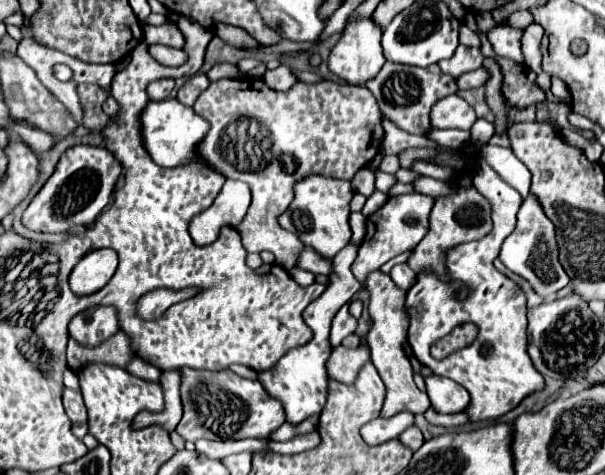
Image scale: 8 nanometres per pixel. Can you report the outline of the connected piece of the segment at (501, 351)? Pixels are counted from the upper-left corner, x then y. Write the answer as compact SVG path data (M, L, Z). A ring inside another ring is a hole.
M474 144L472 148L480 152L472 180L479 193L492 206L494 230L482 240L458 244L446 252L446 270L450 280L444 282L432 272L418 274L416 282L406 294L406 306L412 316L408 344L412 346L414 356L420 360L420 364L468 388L472 402L466 408L466 414L470 414L472 422L492 422L510 412L512 408L516 408L526 396L542 390L546 382L544 376L538 374L526 352L528 348L526 296L516 282L500 274L492 264L500 254L502 240L506 240L506 236L514 232L516 214L522 204L522 198L486 162L482 144ZM462 288L468 290L468 296L464 300L458 300L456 294ZM462 322L474 322L480 328L480 334L474 340L474 344L450 354L446 360L432 358L430 356L432 345Z

